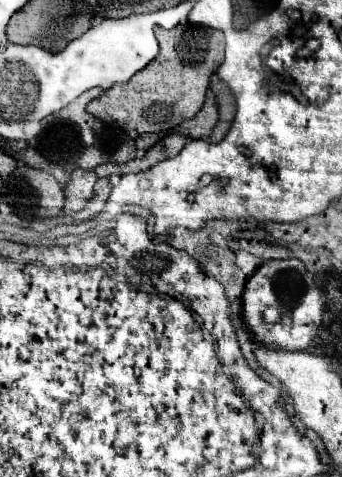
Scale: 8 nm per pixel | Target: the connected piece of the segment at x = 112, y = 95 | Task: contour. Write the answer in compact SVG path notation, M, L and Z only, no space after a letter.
M176 25L174 29L156 27L160 53L140 75L104 91L88 105L88 111L108 123L118 123L138 133L168 133L182 121L194 117L204 105L212 73L224 61L224 33L202 25Z

